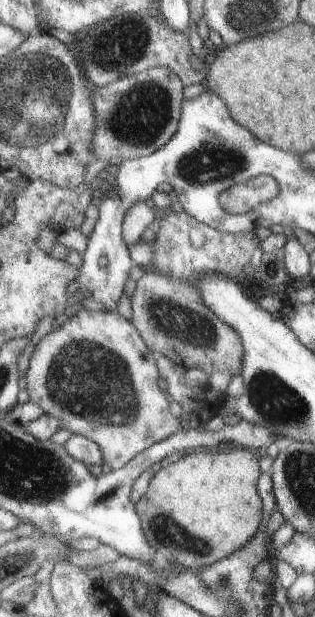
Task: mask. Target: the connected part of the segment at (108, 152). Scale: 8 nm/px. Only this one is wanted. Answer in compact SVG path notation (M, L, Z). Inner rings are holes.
M153 67L140 74L131 75L110 85L94 87L94 135L92 135L92 155L97 159L112 159L121 157L122 160L146 158L161 150L172 141L177 134L180 123L182 105L185 102L185 83L168 67Z

